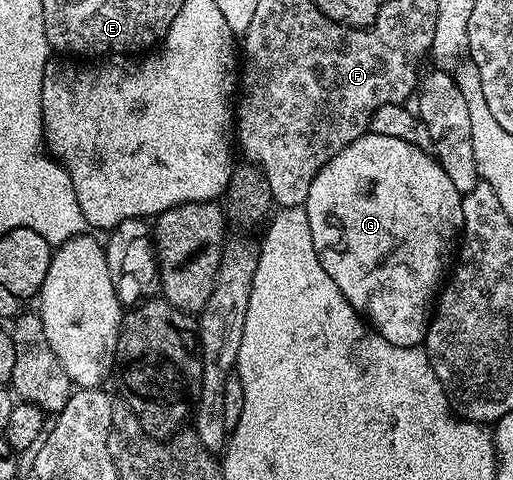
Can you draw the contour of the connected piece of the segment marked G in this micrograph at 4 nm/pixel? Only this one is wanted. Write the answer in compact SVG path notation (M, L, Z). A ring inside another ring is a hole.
M369 132L336 152L312 180L304 205L320 264L332 276L332 284L340 288L344 300L388 344L422 346L425 343L432 303L444 285L460 245L464 224L462 196L430 150L408 144L408 140L396 140L396 136Z

